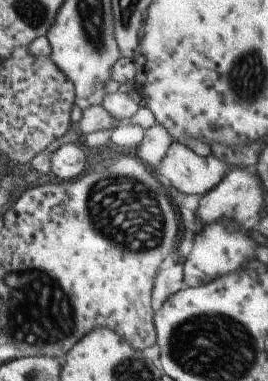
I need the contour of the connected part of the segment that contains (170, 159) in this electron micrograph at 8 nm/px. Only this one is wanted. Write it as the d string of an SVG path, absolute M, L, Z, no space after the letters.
M173 141L162 162L154 166L158 175L166 176L181 196L203 197L216 188L228 174L228 164L212 156L198 156L180 141Z

